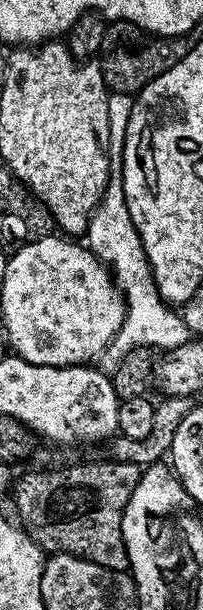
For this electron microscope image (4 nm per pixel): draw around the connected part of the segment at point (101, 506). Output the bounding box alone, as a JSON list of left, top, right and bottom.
[30,463,143,571]

